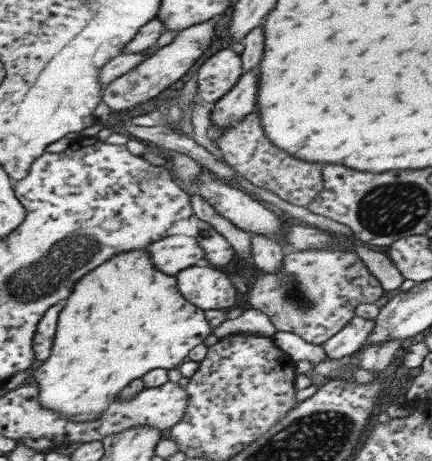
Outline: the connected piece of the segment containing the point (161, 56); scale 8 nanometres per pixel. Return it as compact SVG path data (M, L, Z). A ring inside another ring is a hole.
M218 17L201 24L188 27L177 33L173 41L145 58L135 69L112 81L104 88L103 102L113 111L132 109L135 105L145 103L157 97L161 91L177 84L180 79L193 67L193 63L211 47L213 37L217 35Z

